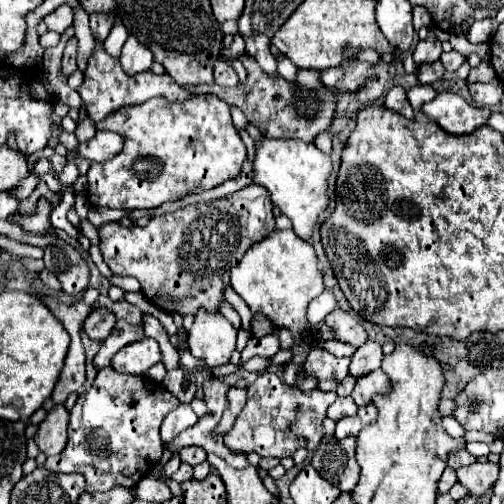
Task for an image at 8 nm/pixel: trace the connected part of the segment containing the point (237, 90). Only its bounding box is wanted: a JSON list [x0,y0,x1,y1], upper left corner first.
[187,56,335,142]

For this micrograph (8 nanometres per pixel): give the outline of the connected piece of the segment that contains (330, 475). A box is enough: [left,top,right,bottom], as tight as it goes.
[311,438,359,492]

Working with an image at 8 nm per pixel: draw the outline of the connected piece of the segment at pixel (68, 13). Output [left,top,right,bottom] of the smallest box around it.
[45,6,73,32]

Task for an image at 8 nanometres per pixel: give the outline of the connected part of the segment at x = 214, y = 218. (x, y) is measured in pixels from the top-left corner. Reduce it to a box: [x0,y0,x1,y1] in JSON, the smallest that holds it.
[97,184,275,316]

